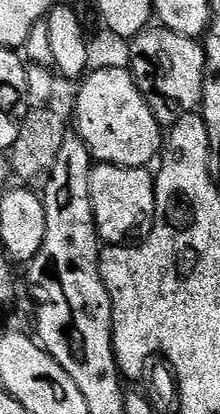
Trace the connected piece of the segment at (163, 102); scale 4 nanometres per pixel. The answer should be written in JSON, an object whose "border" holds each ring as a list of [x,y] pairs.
{"border":[[[150,24],[141,34],[131,38],[127,46],[127,69],[131,70],[138,92],[142,92],[161,127],[170,128],[182,116],[193,113],[199,107],[204,87],[204,48],[197,39],[178,36],[178,32],[170,32],[165,26]]]}

